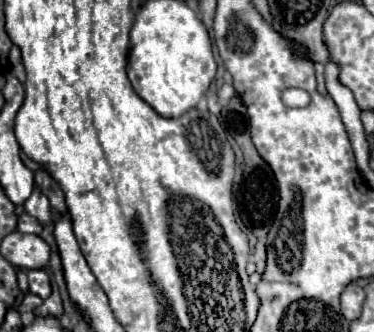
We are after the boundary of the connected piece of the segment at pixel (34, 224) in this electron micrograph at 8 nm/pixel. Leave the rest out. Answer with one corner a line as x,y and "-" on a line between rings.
23,212
23,214
19,216
17,230
19,230
19,232
27,232
27,234
39,234
43,228
41,228
41,224
39,224
33,216
29,216
27,212

